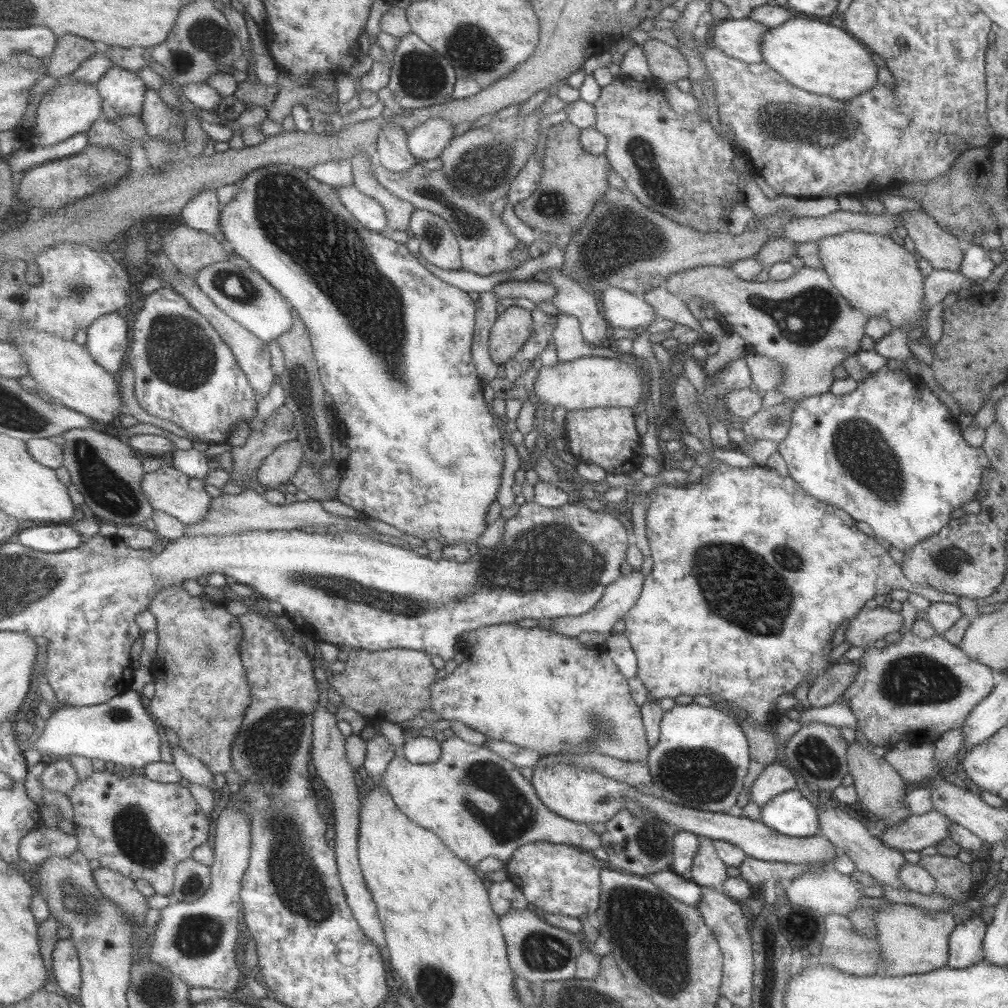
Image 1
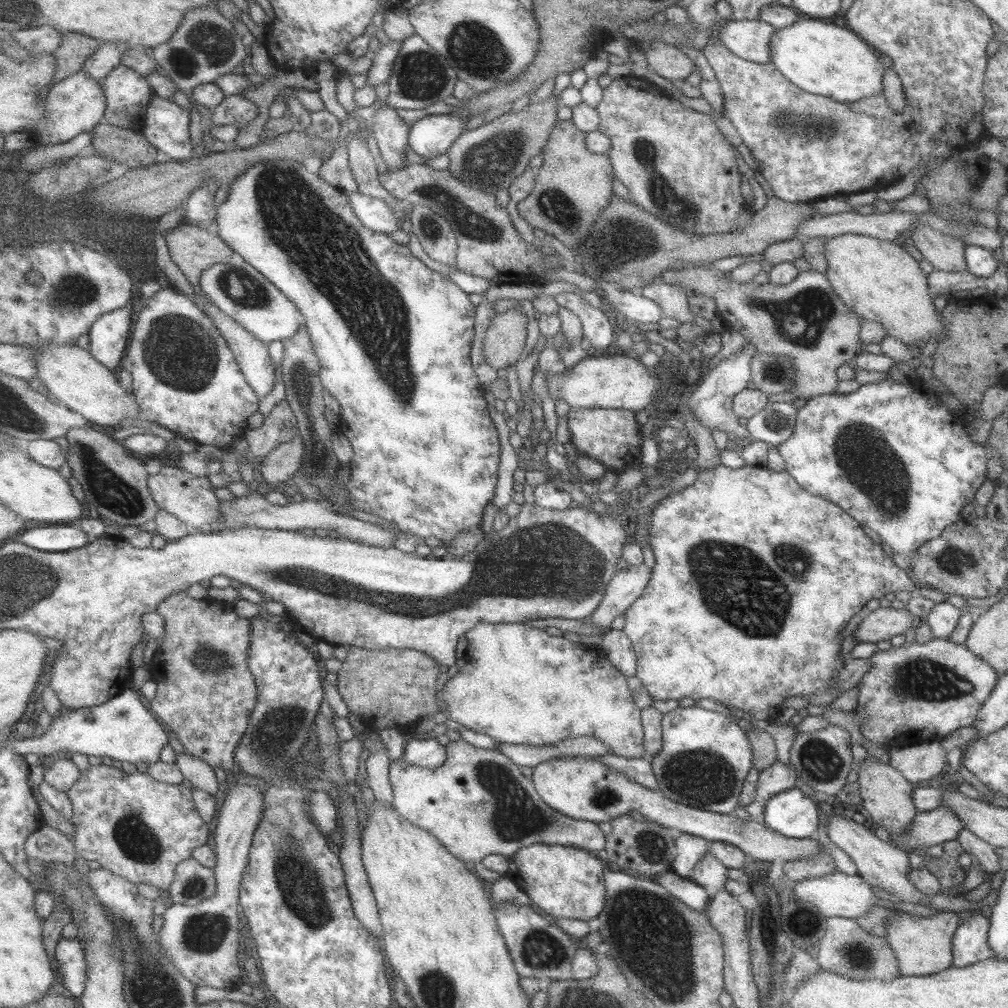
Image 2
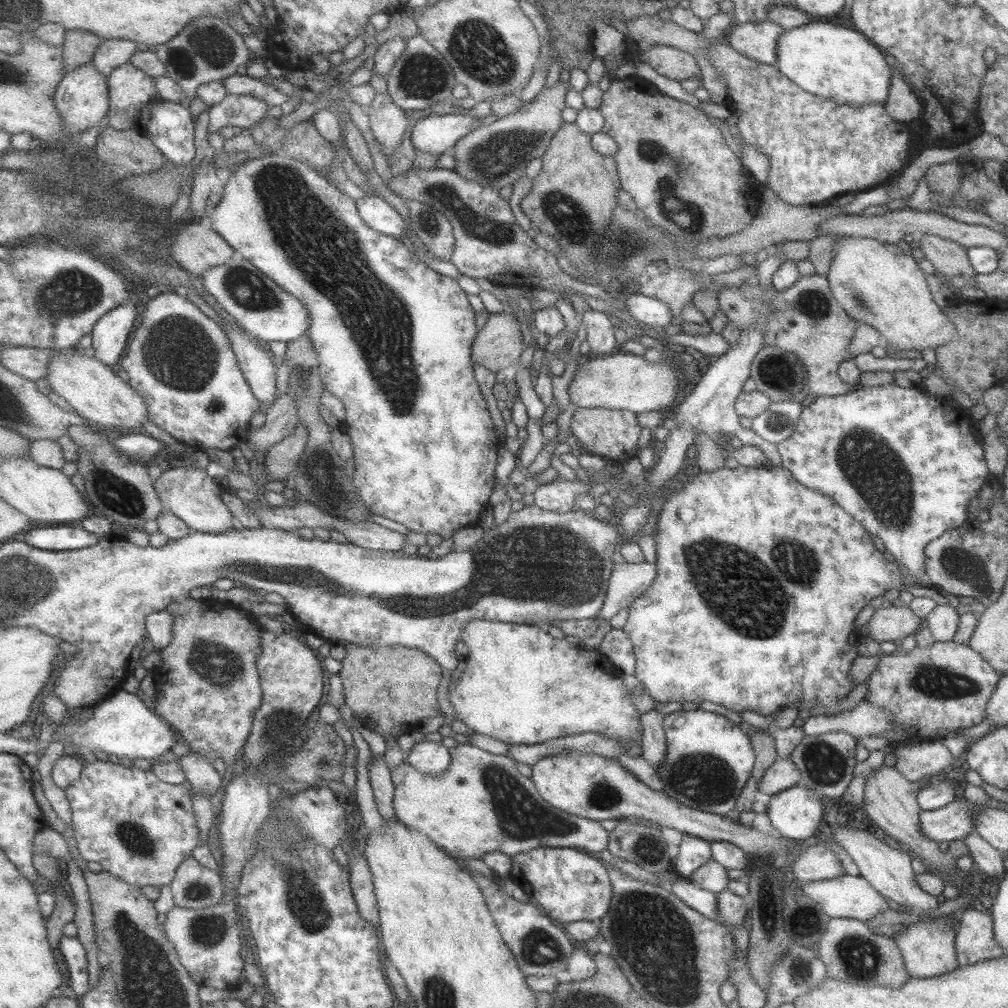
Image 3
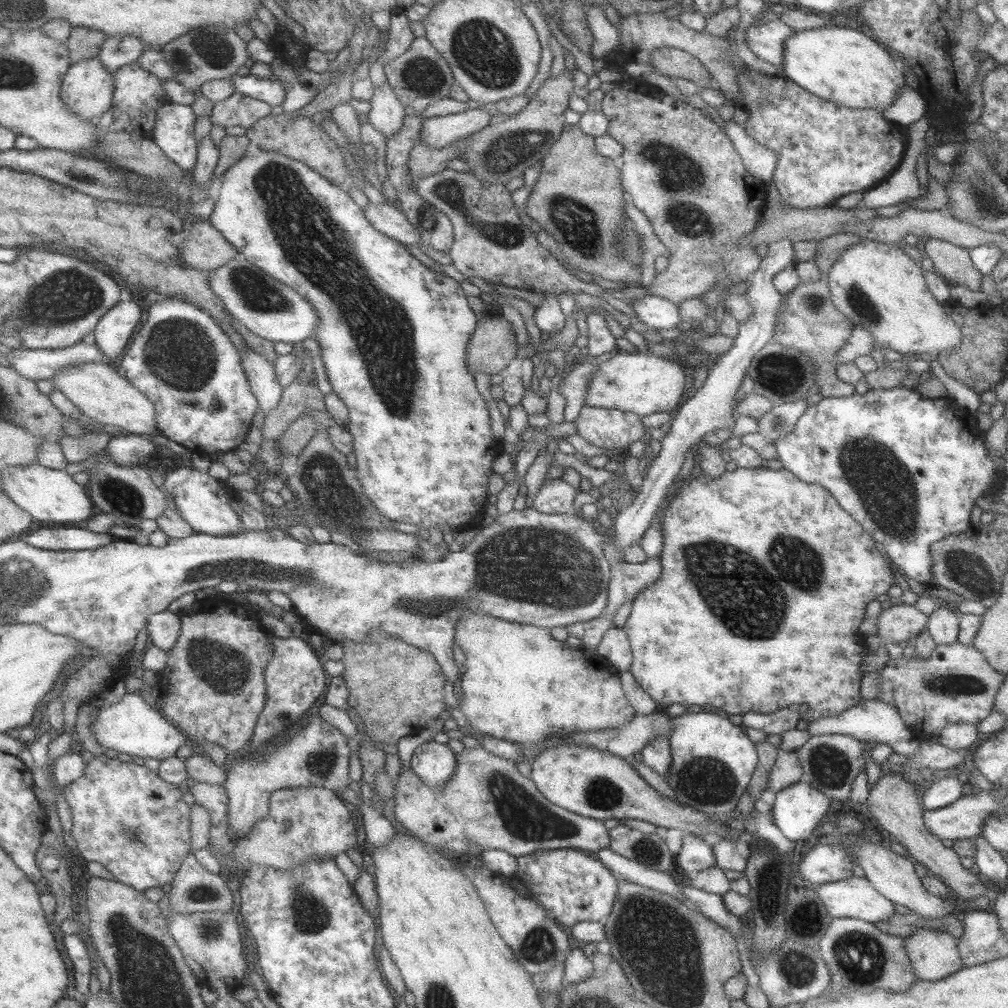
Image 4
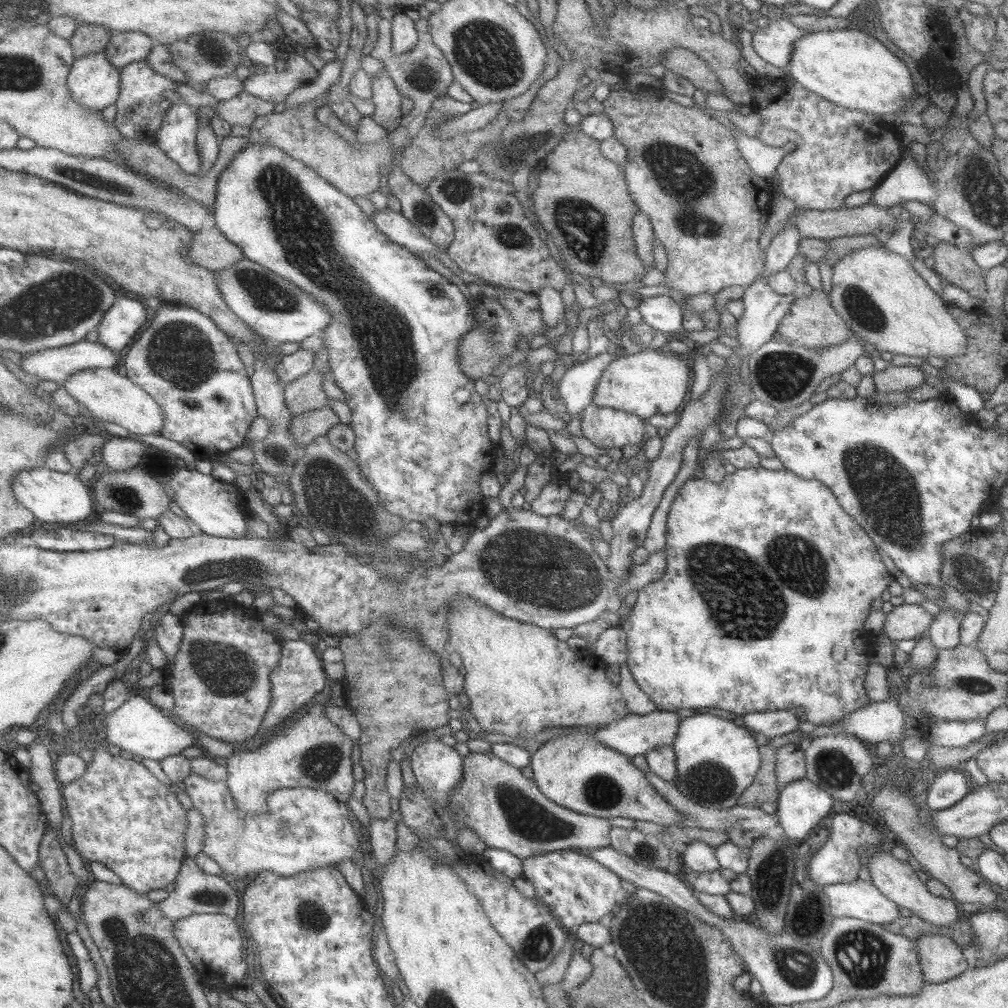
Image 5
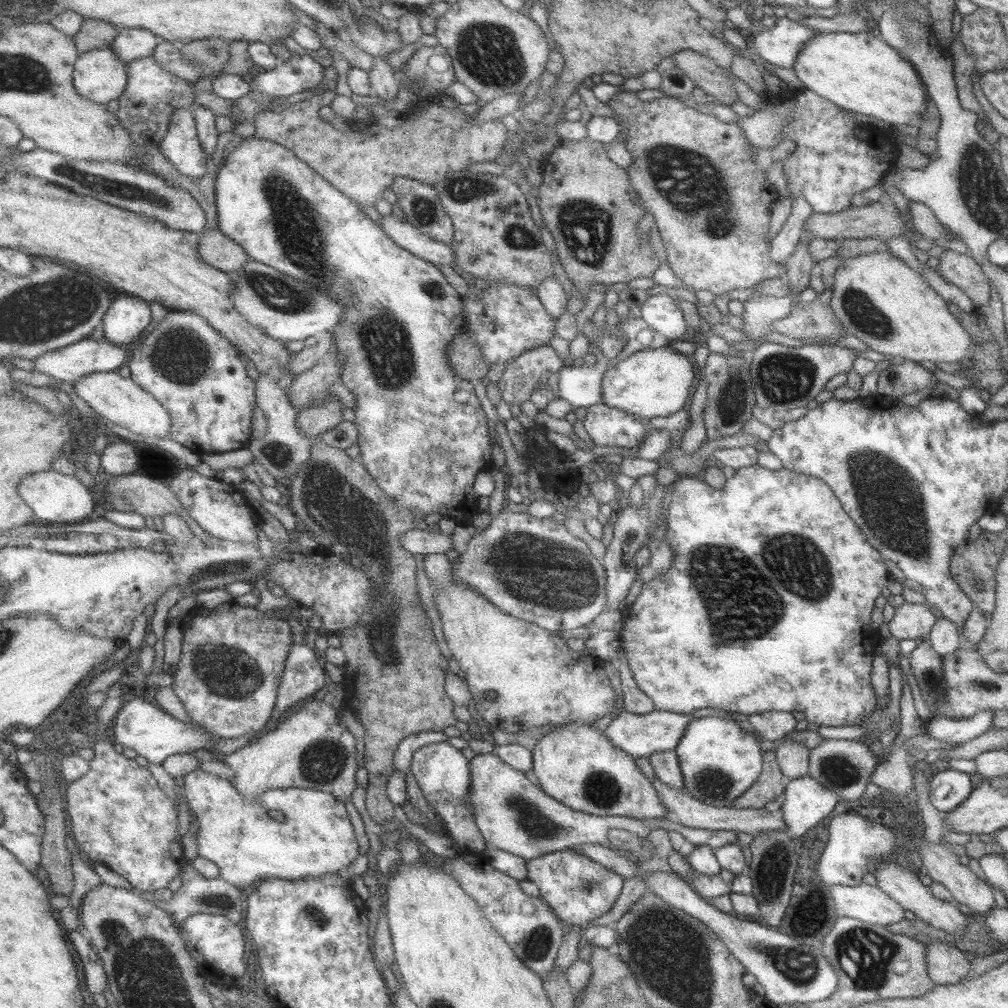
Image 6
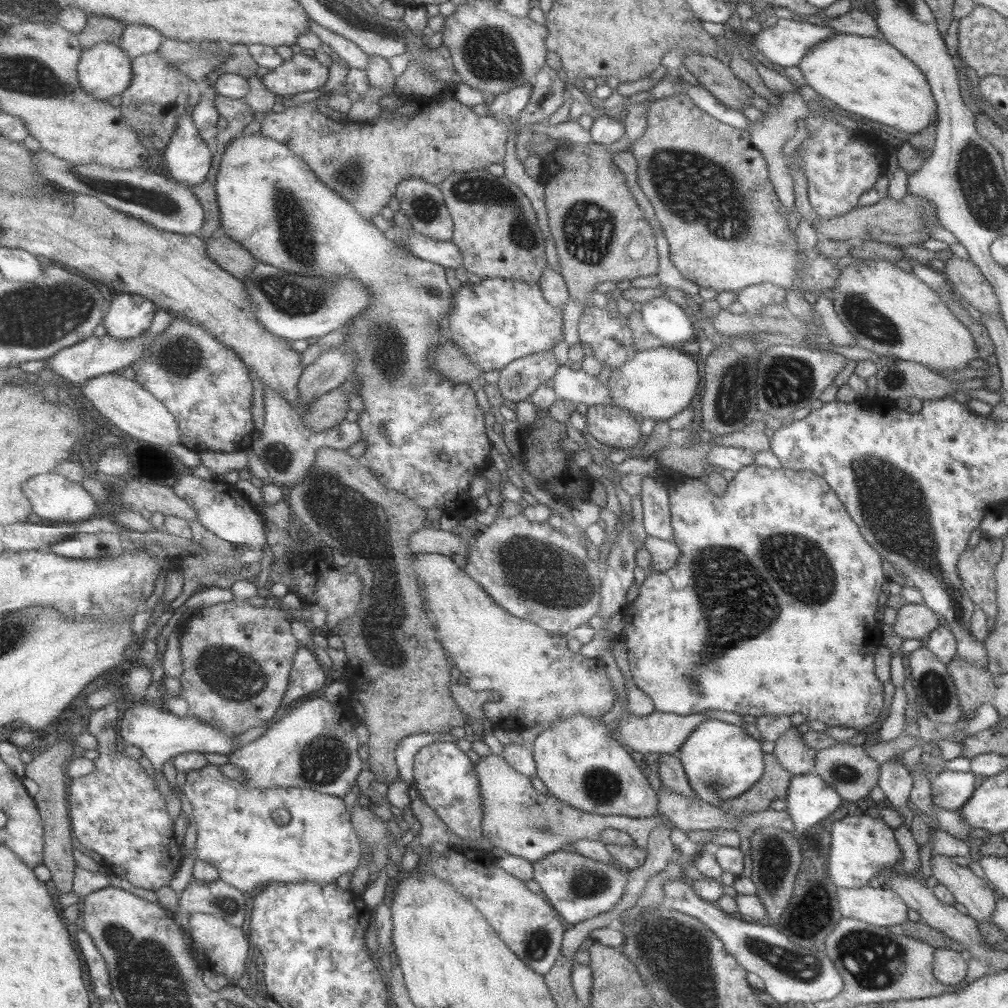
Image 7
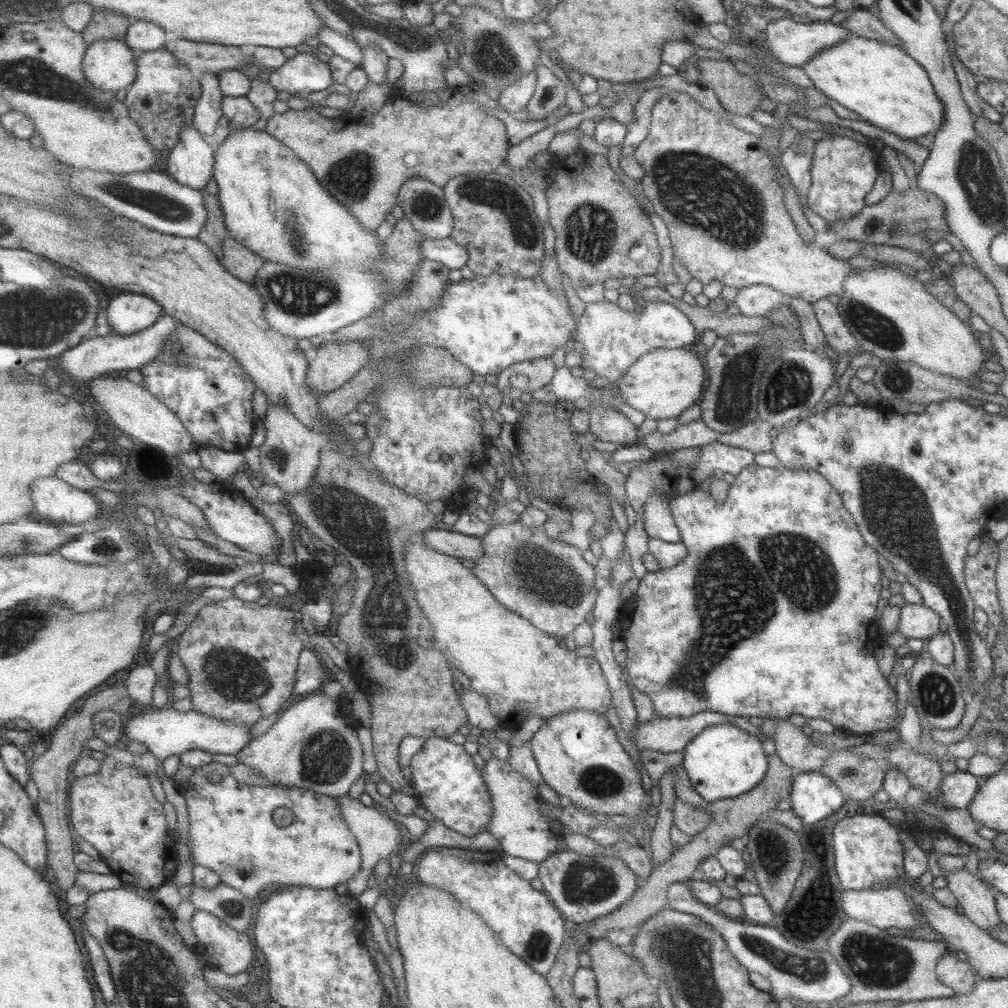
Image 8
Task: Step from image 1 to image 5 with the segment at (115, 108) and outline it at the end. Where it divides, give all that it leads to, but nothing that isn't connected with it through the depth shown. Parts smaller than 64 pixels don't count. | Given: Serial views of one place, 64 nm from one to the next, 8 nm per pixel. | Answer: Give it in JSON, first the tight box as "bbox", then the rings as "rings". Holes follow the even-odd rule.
{"bbox":[115,61,184,142],"rings":[[[147,61],[134,62],[122,68],[121,94],[116,100],[115,124],[126,138],[157,142],[158,133],[163,128],[165,112],[184,103],[183,97],[177,94],[178,83],[181,82],[155,71]]]}

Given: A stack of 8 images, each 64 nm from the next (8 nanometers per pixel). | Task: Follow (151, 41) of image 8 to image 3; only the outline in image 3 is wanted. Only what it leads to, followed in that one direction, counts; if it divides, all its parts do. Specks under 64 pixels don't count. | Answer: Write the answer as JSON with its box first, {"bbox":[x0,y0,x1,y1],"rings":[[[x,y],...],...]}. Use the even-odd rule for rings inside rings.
{"bbox":[93,38,139,76],"rings":[[[110,38],[99,47],[93,56],[93,63],[103,75],[109,76],[116,68],[129,63],[137,50],[139,50],[137,41]]]}

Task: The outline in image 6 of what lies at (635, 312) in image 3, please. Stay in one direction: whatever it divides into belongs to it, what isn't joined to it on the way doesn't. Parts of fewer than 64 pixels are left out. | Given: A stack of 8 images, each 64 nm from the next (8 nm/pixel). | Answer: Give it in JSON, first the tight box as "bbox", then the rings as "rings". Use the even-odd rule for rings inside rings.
{"bbox":[638,294,687,346],"rings":[[[667,294],[638,297],[641,318],[655,335],[663,339],[665,346],[681,340],[687,325],[681,315],[677,300]]]}

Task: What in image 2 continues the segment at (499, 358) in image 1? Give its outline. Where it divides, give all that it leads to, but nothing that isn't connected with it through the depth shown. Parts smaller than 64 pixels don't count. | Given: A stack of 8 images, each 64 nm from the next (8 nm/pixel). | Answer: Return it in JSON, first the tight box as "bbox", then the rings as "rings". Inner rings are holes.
{"bbox":[484,309,529,368],"rings":[[[509,309],[498,313],[485,335],[484,356],[491,367],[507,368],[524,357],[527,324],[529,316],[523,310]]]}

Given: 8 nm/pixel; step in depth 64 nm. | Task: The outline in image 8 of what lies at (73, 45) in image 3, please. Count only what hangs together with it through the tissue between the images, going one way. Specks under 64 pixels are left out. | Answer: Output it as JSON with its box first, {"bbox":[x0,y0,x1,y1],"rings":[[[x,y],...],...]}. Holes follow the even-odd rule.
{"bbox":[85,10,136,46],"rings":[[[96,10],[93,20],[85,30],[87,44],[91,46],[97,41],[125,39],[129,28],[136,21],[133,17],[124,16],[113,10]]]}

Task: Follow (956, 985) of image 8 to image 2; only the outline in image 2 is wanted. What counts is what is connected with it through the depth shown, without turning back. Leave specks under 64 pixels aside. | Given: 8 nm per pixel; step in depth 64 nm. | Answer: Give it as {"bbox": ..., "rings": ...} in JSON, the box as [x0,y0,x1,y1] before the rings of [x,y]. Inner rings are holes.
{"bbox":[883,910,960,976],"rings":[[[902,910],[895,911],[895,916],[885,924],[883,939],[889,943],[893,957],[897,959],[902,976],[930,976],[942,972],[951,966],[951,938],[960,919],[953,911],[937,911],[934,915],[921,917]]]}

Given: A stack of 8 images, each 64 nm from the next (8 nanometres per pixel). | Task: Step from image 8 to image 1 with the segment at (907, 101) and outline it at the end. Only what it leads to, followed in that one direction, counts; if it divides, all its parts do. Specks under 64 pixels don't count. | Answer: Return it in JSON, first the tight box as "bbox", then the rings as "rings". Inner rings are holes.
{"bbox":[759,17,877,100],"rings":[[[792,17],[767,32],[759,40],[761,60],[794,87],[811,94],[849,100],[877,84],[877,66],[871,51],[840,24]]]}

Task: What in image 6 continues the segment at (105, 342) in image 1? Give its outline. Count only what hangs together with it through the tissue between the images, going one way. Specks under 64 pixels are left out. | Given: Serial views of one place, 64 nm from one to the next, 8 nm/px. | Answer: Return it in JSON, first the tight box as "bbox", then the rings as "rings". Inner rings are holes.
{"bbox":[104,294,153,346],"rings":[[[131,294],[118,297],[104,318],[105,339],[116,346],[128,346],[141,336],[153,319],[149,301]]]}

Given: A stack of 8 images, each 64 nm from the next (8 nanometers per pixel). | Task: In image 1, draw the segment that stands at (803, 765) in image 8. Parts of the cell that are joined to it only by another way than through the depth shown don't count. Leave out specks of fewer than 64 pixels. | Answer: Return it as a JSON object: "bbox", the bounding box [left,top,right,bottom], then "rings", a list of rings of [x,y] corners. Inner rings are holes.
{"bbox":[749,760,796,808],"rings":[[[779,760],[775,763],[765,765],[764,770],[756,777],[755,780],[753,780],[749,790],[749,800],[761,808],[767,801],[771,800],[773,796],[777,796],[778,794],[781,794],[781,792],[795,789],[796,780],[792,772],[793,771],[788,766],[783,766]]]}

